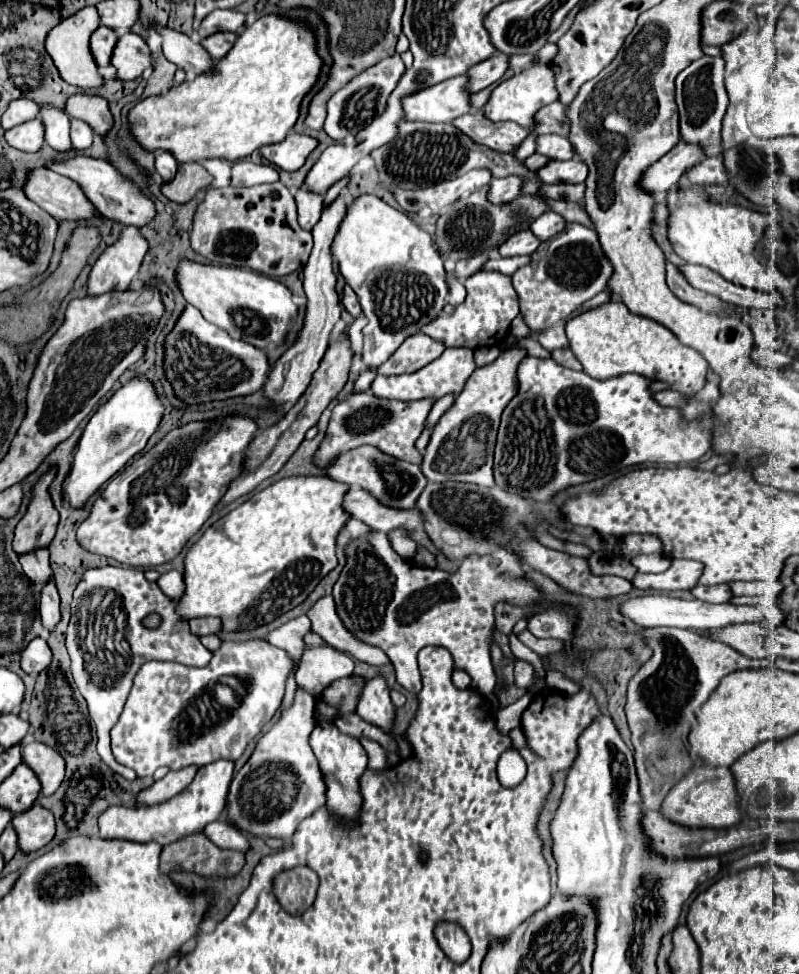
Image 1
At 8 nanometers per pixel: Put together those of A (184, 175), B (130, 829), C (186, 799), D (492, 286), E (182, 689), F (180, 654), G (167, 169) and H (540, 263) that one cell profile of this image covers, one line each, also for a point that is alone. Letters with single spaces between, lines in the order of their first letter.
A
B C
D
E
F
G
H

